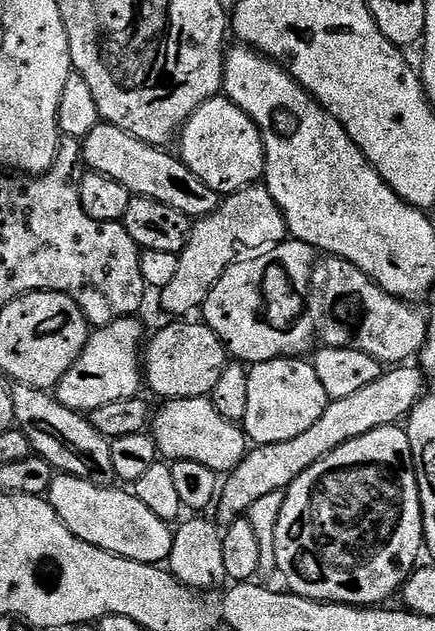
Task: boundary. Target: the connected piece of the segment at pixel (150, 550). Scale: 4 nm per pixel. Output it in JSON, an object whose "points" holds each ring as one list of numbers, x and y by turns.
{"points":[[56,474,47,500,68,530,84,542,133,562,148,565,166,562,173,547,172,526,152,514,130,490,117,488,121,487,99,485,79,479,78,476]]}

